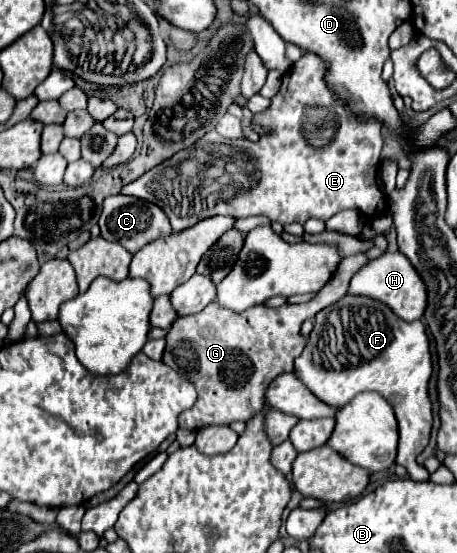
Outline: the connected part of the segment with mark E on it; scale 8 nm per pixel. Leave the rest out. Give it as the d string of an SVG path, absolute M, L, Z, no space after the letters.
M307 53L307 57L303 55L291 71L283 75L281 91L271 99L269 111L253 117L259 125L271 127L273 135L265 135L253 143L229 141L217 131L209 131L195 145L175 153L175 157L143 173L143 177L137 177L131 185L125 185L121 193L159 205L169 217L173 231L183 231L213 215L265 215L271 221L287 225L295 221L305 223L311 217L327 221L343 209L357 209L367 217L383 211L387 205L385 193L377 183L379 155L383 147L381 123L373 117L365 119L363 115L351 111L345 101L329 89L325 73L327 63L321 57L315 57L315 53Z

